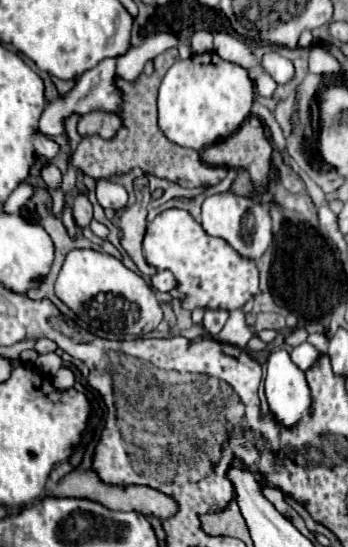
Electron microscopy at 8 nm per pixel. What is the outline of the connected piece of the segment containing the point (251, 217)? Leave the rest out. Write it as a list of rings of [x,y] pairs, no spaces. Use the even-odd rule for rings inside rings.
[[[230,191],[206,197],[202,203],[202,227],[212,237],[226,239],[240,255],[260,259],[272,243],[272,217],[268,209],[254,197],[240,197]]]

